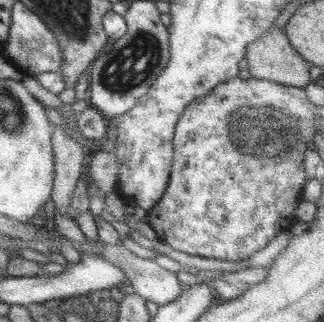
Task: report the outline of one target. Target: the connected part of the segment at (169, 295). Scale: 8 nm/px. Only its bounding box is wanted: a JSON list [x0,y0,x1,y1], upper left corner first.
[69,239,182,306]

